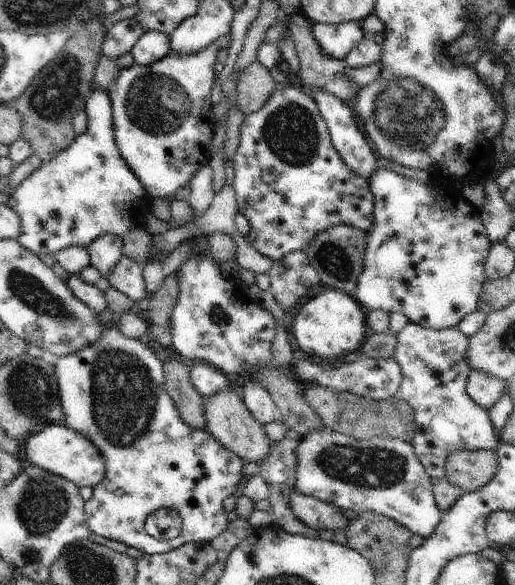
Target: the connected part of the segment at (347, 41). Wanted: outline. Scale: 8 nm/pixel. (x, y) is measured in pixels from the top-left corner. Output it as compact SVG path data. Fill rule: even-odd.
M349 21L341 25L314 24L313 33L314 39L325 53L343 60L353 47L357 47L367 37L359 21Z

